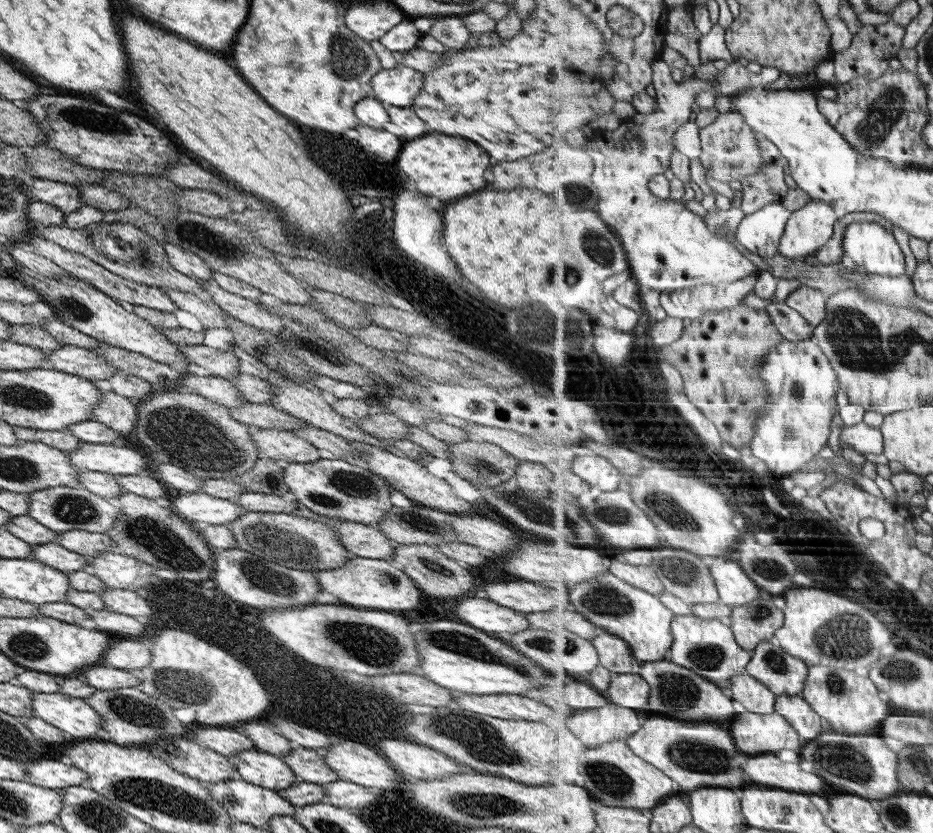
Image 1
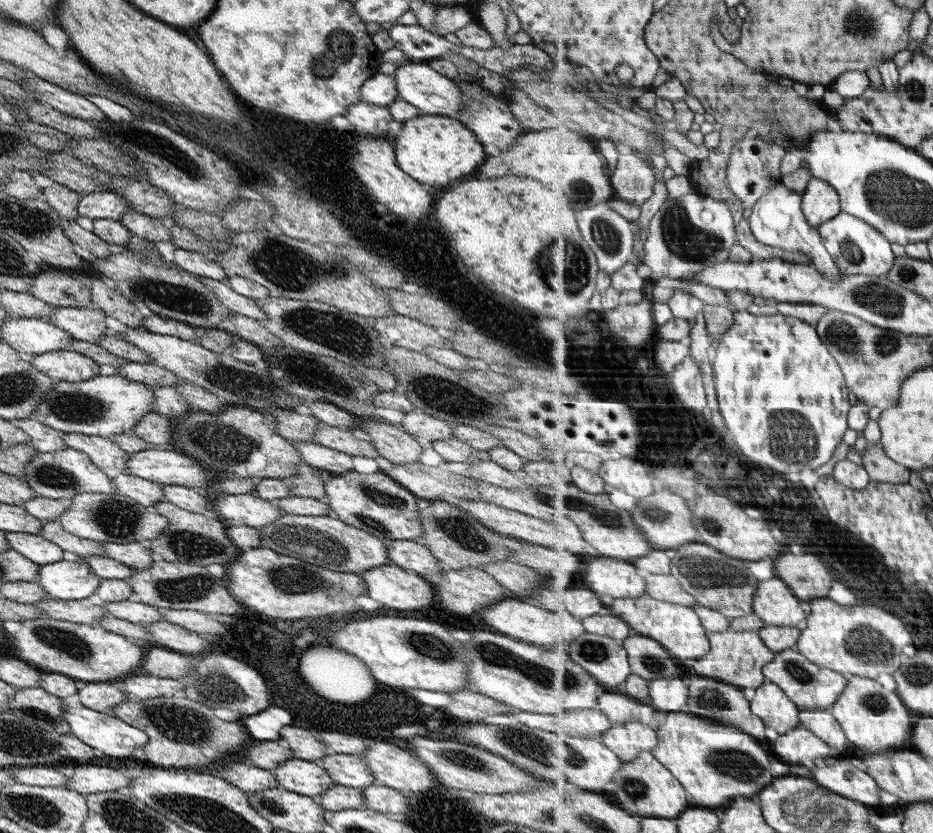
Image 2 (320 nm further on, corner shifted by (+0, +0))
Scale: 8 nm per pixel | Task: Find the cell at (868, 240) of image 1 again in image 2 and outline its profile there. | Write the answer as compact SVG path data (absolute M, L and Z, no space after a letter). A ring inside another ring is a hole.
M842 211L837 217L820 225L819 229L827 250L846 274L887 276L893 268L896 257L891 250L890 239L862 218Z

